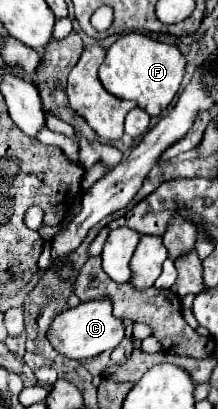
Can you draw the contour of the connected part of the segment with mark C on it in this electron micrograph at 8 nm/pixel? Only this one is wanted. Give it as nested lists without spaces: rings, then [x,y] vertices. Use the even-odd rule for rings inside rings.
[[[95,297],[91,301],[79,303],[73,309],[67,309],[55,317],[47,333],[53,347],[69,359],[87,359],[103,351],[113,351],[125,337],[123,319],[113,315],[113,303],[109,297]]]

